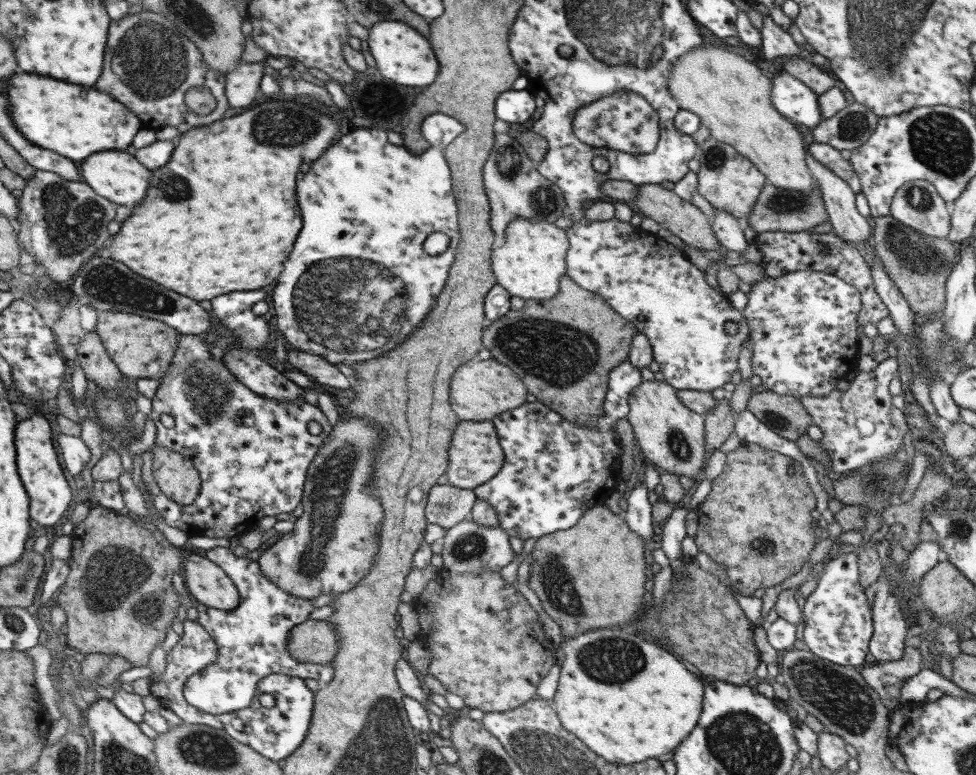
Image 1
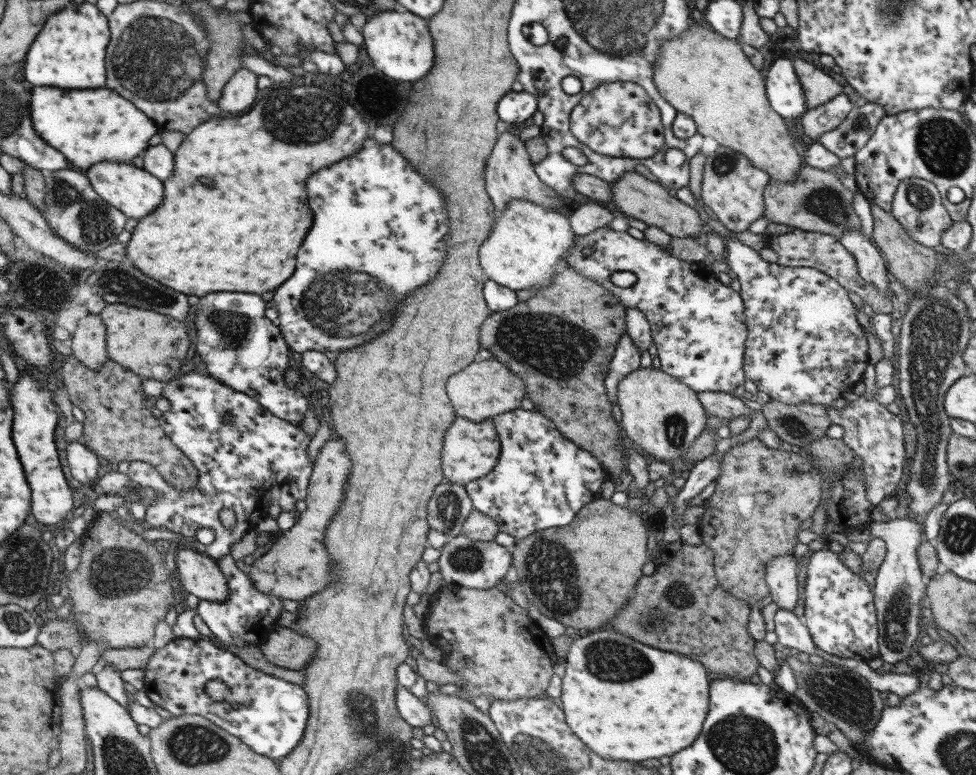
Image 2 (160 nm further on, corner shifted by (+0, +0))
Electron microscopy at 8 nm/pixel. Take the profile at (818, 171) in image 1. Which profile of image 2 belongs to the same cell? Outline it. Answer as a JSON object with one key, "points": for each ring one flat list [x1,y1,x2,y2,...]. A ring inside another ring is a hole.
{"points":[[846,230,838,241,847,249,851,257,855,259,859,276,873,288,876,288,883,296,892,299,887,281,887,270,884,259,878,248,871,240,865,239,860,230]]}

